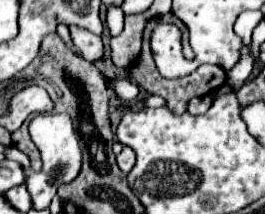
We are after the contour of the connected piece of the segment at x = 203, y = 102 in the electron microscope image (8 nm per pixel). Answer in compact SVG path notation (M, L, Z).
M205 95L205 97L199 97L199 99L191 99L189 101L189 105L187 105L187 111L191 113L191 115L201 115L201 113L205 113L209 107L211 107L211 103L213 103L213 99L209 97L209 95Z

